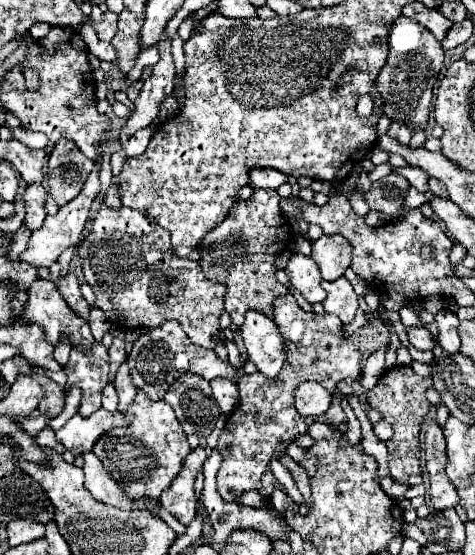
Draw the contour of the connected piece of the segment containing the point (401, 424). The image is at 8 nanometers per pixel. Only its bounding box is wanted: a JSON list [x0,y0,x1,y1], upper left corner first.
[367,365,431,485]

